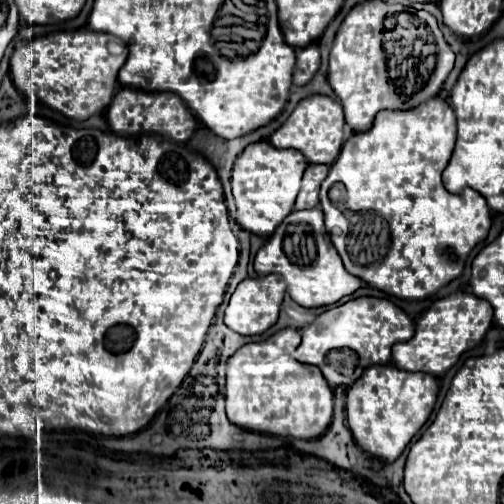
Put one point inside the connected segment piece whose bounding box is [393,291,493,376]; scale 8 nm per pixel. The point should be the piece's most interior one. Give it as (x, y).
(454, 324)

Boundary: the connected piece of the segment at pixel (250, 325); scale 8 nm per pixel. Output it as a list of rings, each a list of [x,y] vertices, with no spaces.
[[[265,275],[265,277],[255,277],[255,279],[245,279],[237,285],[235,293],[231,295],[231,301],[225,309],[225,325],[239,335],[261,335],[265,333],[271,325],[275,325],[279,307],[283,303],[285,295],[285,281],[281,275]]]

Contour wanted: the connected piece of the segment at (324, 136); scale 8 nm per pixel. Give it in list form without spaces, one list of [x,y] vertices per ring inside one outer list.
[[[311,95],[299,101],[295,111],[289,115],[289,119],[271,135],[271,145],[277,149],[297,149],[305,155],[309,163],[325,163],[331,165],[343,145],[343,109],[341,103],[325,97],[325,95]]]

